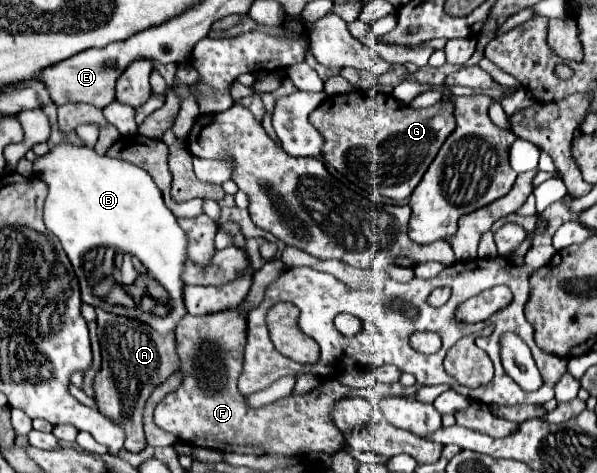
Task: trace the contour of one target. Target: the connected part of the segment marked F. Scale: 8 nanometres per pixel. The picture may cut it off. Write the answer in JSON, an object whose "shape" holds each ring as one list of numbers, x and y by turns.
{"shape":[[236,306,232,310,224,310,224,312,204,314,204,316,186,314,176,326,176,348,178,348,178,356,180,356,178,372,182,374,182,384,156,406,156,410,154,410,156,426,174,434,178,440,182,440,190,446,210,448,210,450,224,450,224,452,246,450,246,454,256,454,256,456,270,454,270,452,282,452,282,454,330,452,330,454,336,454,344,446,344,436,330,420,332,404,336,404,340,398,356,396,356,394,360,394,362,398,372,398,372,396,380,398,380,396,394,396,394,394,414,396,422,388,422,384,402,386,400,382,396,382,396,384,376,384,370,390,356,392,348,386,342,386,336,378,330,378,306,394,290,394,272,404,252,408,246,404,246,396,236,386,238,378,242,374,244,346,246,346,246,314,242,312,240,306]]}

